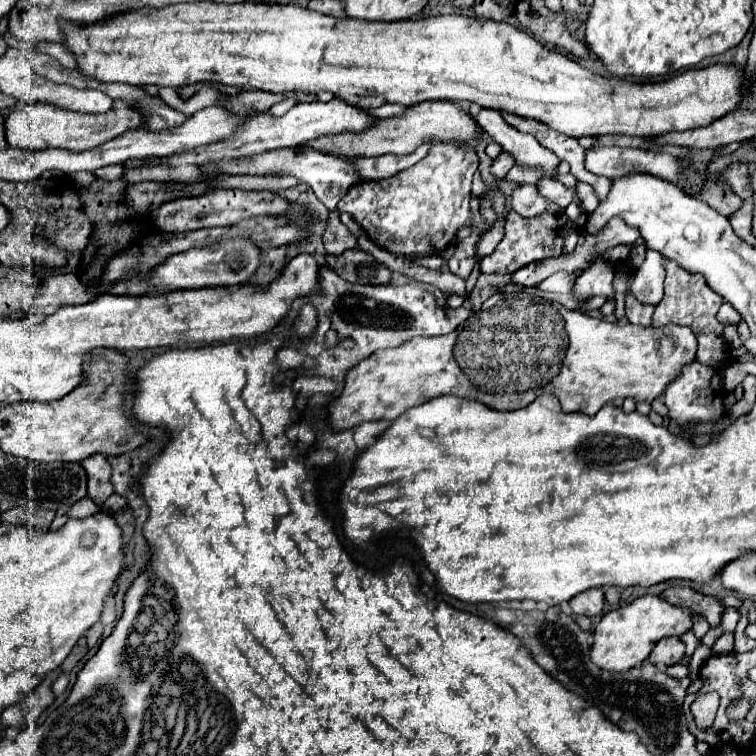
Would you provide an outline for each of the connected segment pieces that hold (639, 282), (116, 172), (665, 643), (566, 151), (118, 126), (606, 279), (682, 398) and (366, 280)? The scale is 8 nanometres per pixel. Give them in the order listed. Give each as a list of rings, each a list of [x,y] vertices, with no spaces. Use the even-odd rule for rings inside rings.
[[[648,250],[644,264],[632,280],[630,292],[638,302],[656,306],[664,296],[664,278],[666,278],[664,260],[654,250]]]
[[[120,164],[102,167],[93,171],[96,178],[108,182],[123,178],[124,167]]]
[[[670,636],[670,638],[662,638],[656,648],[650,654],[650,662],[652,664],[662,664],[662,666],[672,666],[678,664],[686,654],[686,646],[678,636]]]
[[[502,112],[502,118],[510,126],[514,126],[516,130],[526,132],[526,134],[532,134],[544,148],[552,150],[560,160],[566,160],[572,166],[574,176],[580,182],[588,182],[596,190],[598,198],[604,200],[604,194],[608,194],[608,182],[610,180],[586,172],[586,168],[584,168],[584,148],[578,144],[576,138],[570,138],[566,134],[560,134],[560,132],[544,126],[542,122],[536,122],[536,120],[530,120],[530,118],[520,118],[516,114]]]
[[[114,102],[112,110],[106,114],[80,114],[64,108],[56,108],[52,104],[24,104],[14,110],[4,120],[4,136],[10,148],[24,150],[44,150],[44,148],[62,148],[62,150],[88,150],[98,144],[116,138],[128,128],[142,126],[142,116],[130,110],[124,102]]]
[[[598,260],[592,266],[588,266],[582,272],[582,276],[578,276],[576,286],[574,286],[574,294],[584,300],[590,296],[614,298],[612,278],[614,278],[614,270],[610,268],[610,264],[604,260]]]
[[[694,360],[692,364],[686,364],[676,380],[672,380],[666,390],[662,392],[662,402],[666,404],[670,418],[676,420],[680,426],[686,426],[688,422],[704,422],[704,420],[716,420],[720,422],[724,416],[724,404],[722,404],[722,376],[718,370],[698,364]]]
[[[352,248],[344,252],[342,256],[332,256],[328,258],[332,262],[332,268],[340,274],[346,276],[348,282],[358,282],[358,284],[390,284],[392,272],[376,262],[372,254]]]

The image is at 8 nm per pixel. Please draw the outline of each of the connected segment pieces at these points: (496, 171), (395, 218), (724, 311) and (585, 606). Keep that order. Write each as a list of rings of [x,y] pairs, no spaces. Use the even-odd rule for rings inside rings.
[[[502,152],[502,154],[492,162],[490,172],[492,172],[492,176],[496,176],[496,178],[504,178],[510,168],[512,168],[512,158],[508,158],[508,154]]]
[[[432,144],[426,158],[422,158],[416,166],[402,170],[396,176],[362,182],[360,186],[352,186],[348,194],[338,202],[340,212],[348,212],[368,234],[372,242],[380,248],[400,254],[400,256],[414,256],[414,254],[434,254],[444,250],[456,236],[462,226],[470,226],[472,212],[470,212],[470,186],[472,176],[478,170],[478,156],[470,144]]]
[[[724,302],[722,308],[720,308],[720,312],[718,312],[718,322],[720,324],[734,324],[734,326],[738,326],[740,320],[742,320],[742,316],[736,314],[736,308],[732,304]]]
[[[588,590],[584,594],[578,594],[570,600],[570,608],[574,614],[582,616],[598,616],[604,606],[604,592],[602,590]]]

